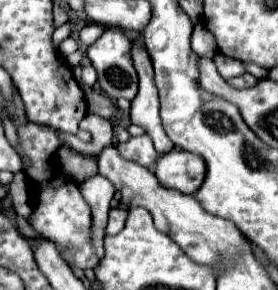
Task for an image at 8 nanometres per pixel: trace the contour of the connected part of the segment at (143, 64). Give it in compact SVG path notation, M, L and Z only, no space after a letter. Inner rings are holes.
M133 43L131 45L131 57L133 65L139 75L139 93L131 101L131 121L139 127L145 129L145 133L153 139L157 153L169 153L173 151L173 143L167 137L161 117L159 117L159 97L157 97L157 87L153 79L153 63L149 61L149 53L143 45Z

